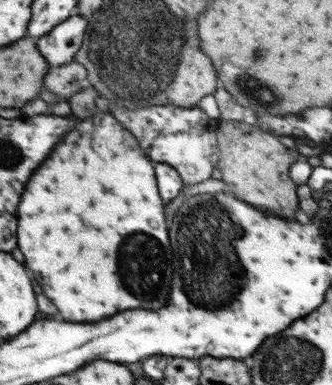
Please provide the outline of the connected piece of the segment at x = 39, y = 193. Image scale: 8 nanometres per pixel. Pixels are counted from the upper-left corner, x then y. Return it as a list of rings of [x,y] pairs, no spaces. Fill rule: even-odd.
[[[109,111],[99,112],[97,115],[86,119],[78,119],[80,123],[74,131],[68,133],[56,145],[52,155],[38,167],[38,173],[30,179],[30,185],[26,187],[26,197],[22,197],[20,205],[20,249],[26,255],[26,265],[32,269],[36,281],[44,287],[46,295],[58,305],[60,313],[68,321],[102,321],[106,317],[112,317],[120,311],[126,309],[160,309],[166,305],[168,297],[171,296],[170,287],[172,287],[172,275],[174,275],[174,251],[170,243],[170,233],[166,225],[166,213],[164,213],[164,200],[161,196],[159,183],[157,180],[157,170],[155,161],[147,154],[138,141],[138,138]]]

